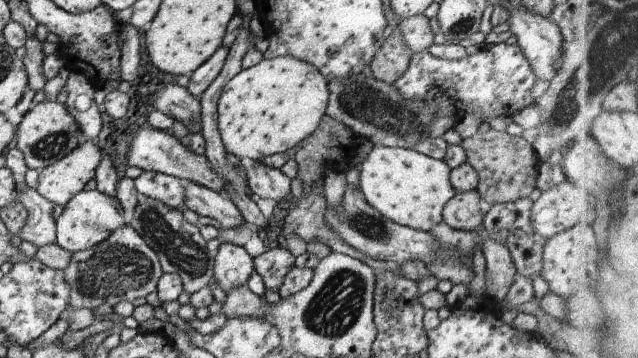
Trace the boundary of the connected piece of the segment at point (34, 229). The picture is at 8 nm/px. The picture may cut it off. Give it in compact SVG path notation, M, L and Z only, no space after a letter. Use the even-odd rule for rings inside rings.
M29 187L23 195L19 195L18 199L28 211L28 219L19 233L20 239L34 243L38 247L54 243L57 223L52 216L53 203L42 197L32 187Z

